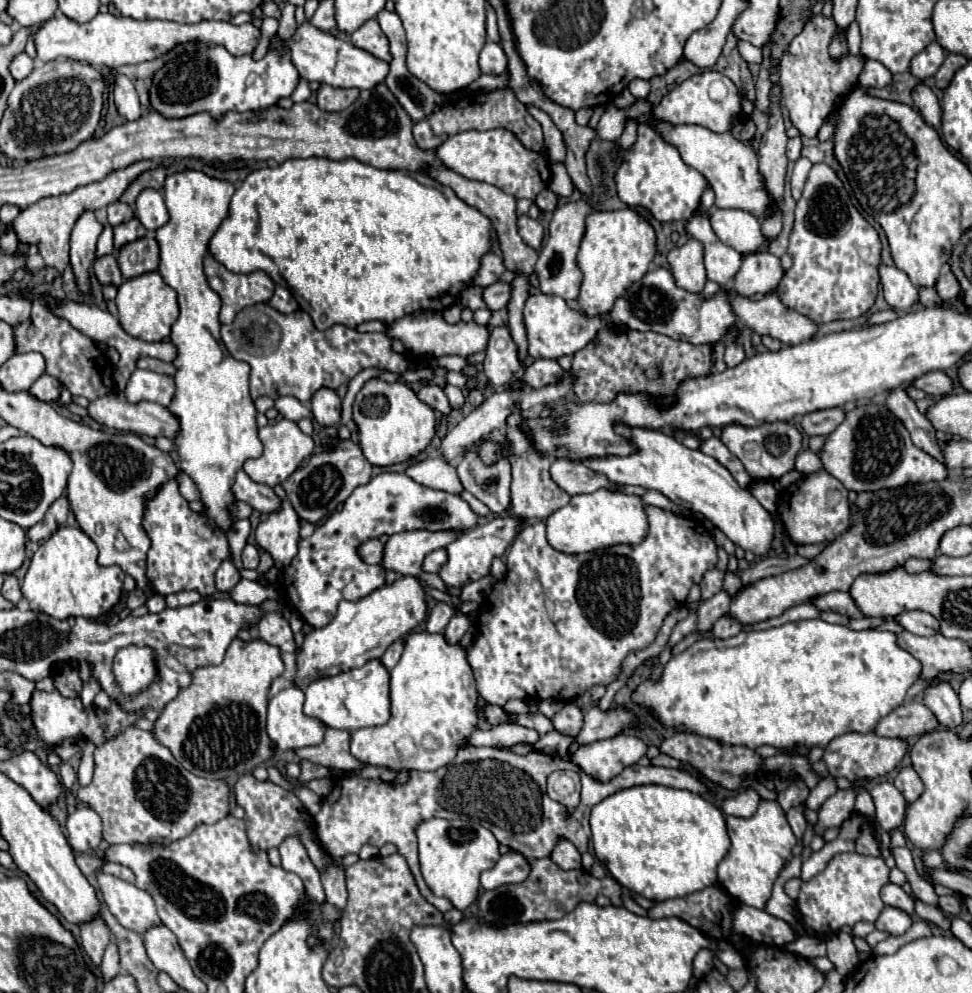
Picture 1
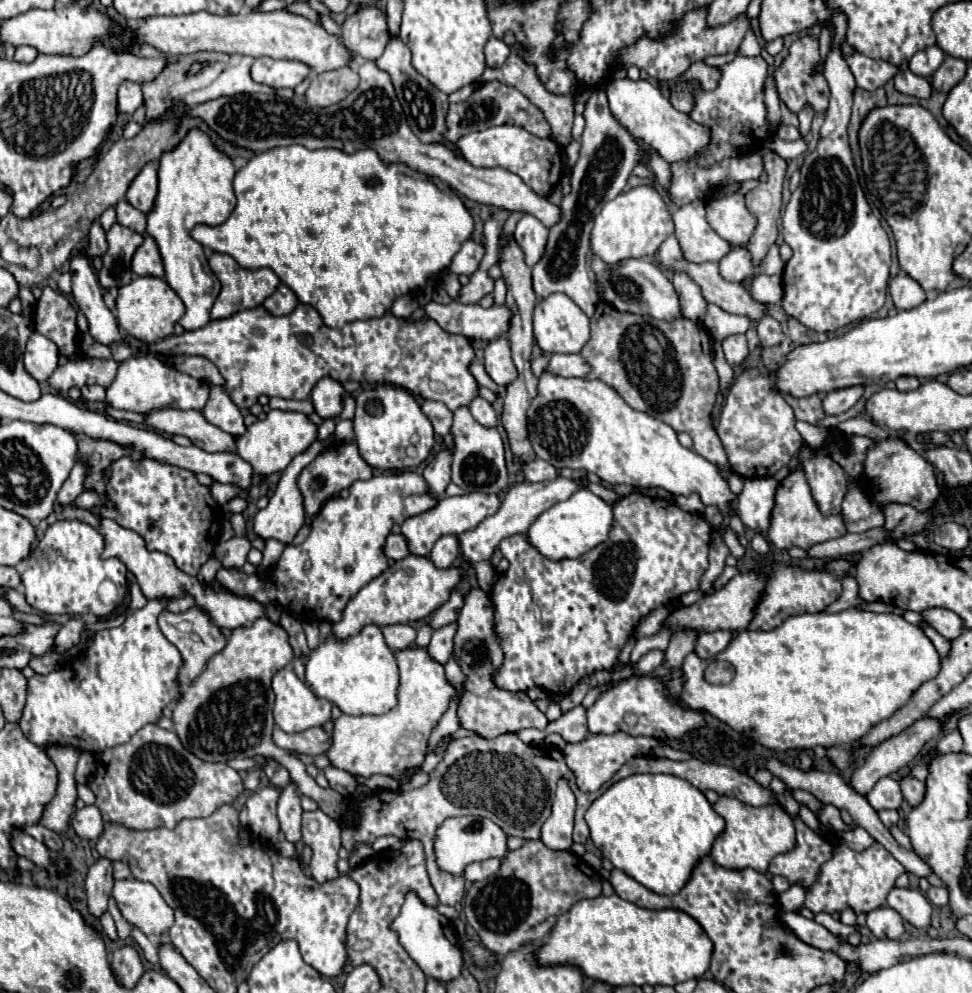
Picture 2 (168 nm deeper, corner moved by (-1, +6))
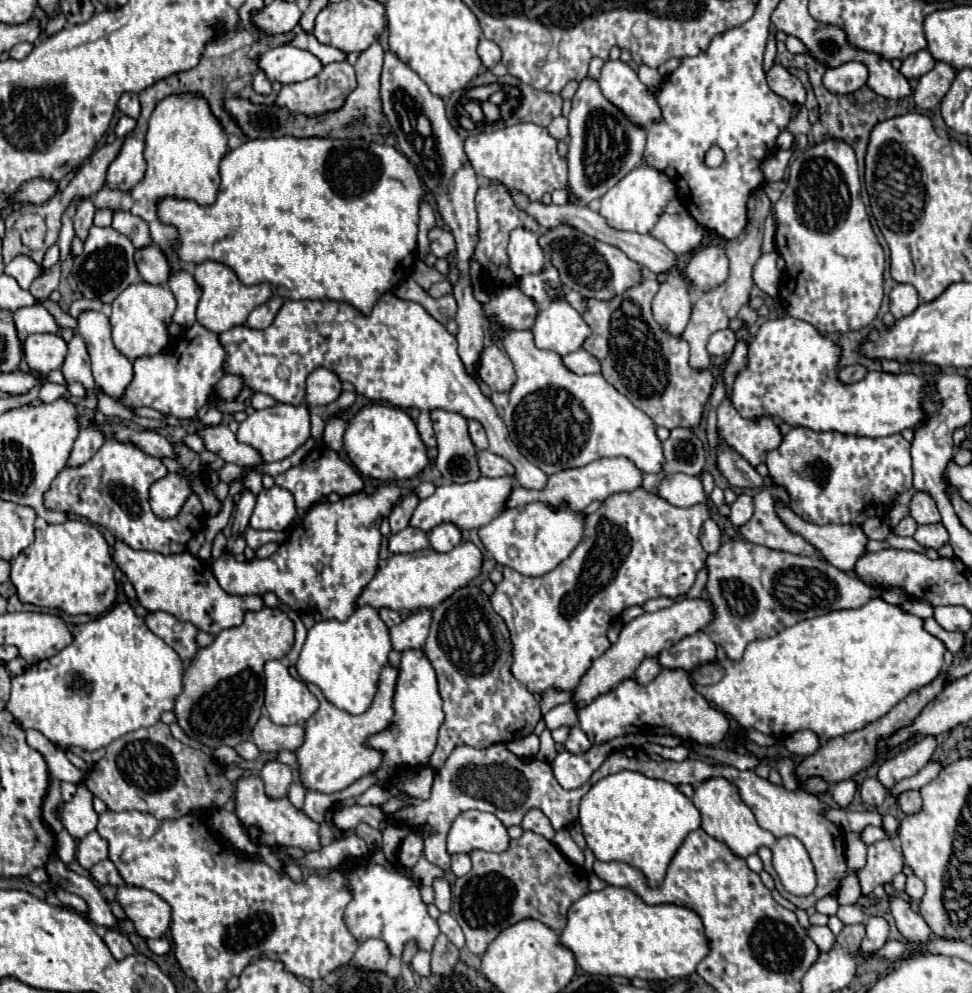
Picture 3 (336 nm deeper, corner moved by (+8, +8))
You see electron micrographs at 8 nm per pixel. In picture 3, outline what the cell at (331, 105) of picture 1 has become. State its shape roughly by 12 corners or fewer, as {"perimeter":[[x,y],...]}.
{"perimeter":[[349,62],[283,86],[277,106],[305,116],[343,108],[355,90]]}

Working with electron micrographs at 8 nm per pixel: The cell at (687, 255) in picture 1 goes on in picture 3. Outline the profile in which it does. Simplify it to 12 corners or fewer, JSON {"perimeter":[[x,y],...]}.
{"perimeter":[[663,282],[653,298],[657,324],[679,336],[691,316],[689,290]]}

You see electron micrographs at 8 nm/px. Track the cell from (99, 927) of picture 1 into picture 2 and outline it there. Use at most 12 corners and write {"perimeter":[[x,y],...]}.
{"perimeter":[[100,858],[86,876],[88,912],[102,918],[112,892],[112,862]]}

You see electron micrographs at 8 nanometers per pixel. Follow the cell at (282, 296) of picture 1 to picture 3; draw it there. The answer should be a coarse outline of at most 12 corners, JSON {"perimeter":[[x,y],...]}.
{"perimeter":[[275,294],[257,306],[245,324],[263,330],[273,322],[283,300]]}

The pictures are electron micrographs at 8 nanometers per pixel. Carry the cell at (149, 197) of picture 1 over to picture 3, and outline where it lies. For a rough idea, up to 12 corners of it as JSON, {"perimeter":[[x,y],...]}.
{"perimeter":[[127,136],[107,184],[131,190],[145,172],[145,142]]}

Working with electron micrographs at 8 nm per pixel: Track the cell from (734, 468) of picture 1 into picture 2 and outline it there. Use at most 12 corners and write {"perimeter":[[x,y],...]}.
{"perimeter":[[598,302],[586,380],[690,434],[732,472],[710,418],[708,332]]}

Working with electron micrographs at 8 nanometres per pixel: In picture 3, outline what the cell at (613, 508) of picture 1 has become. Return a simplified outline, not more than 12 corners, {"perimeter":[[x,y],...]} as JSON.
{"perimeter":[[545,502],[479,528],[499,566],[543,576],[583,536],[583,516]]}

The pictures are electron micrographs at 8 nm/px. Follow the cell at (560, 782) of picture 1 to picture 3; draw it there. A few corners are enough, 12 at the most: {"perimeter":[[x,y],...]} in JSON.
{"perimeter":[[539,810],[523,816],[521,828],[537,832],[547,840],[555,830],[547,816]]}

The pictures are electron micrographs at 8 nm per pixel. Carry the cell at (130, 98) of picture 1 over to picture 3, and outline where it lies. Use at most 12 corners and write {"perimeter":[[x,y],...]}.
{"perimeter":[[121,94],[119,110],[131,118],[139,118],[141,106],[137,94]]}

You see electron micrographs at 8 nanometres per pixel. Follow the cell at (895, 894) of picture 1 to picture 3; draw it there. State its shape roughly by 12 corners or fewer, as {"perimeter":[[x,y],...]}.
{"perimeter":[[895,898],[891,912],[905,940],[929,940],[931,930],[905,900]]}

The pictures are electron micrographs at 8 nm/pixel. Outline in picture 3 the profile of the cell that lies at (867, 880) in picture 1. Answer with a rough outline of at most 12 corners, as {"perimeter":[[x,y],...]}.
{"perimeter":[[891,838],[867,846],[859,870],[861,892],[889,884],[903,872],[903,854]]}

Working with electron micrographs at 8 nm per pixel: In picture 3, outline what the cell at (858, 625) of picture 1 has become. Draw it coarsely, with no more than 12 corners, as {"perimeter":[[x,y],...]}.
{"perimeter":[[923,600],[901,604],[919,618],[931,618],[933,606]]}

